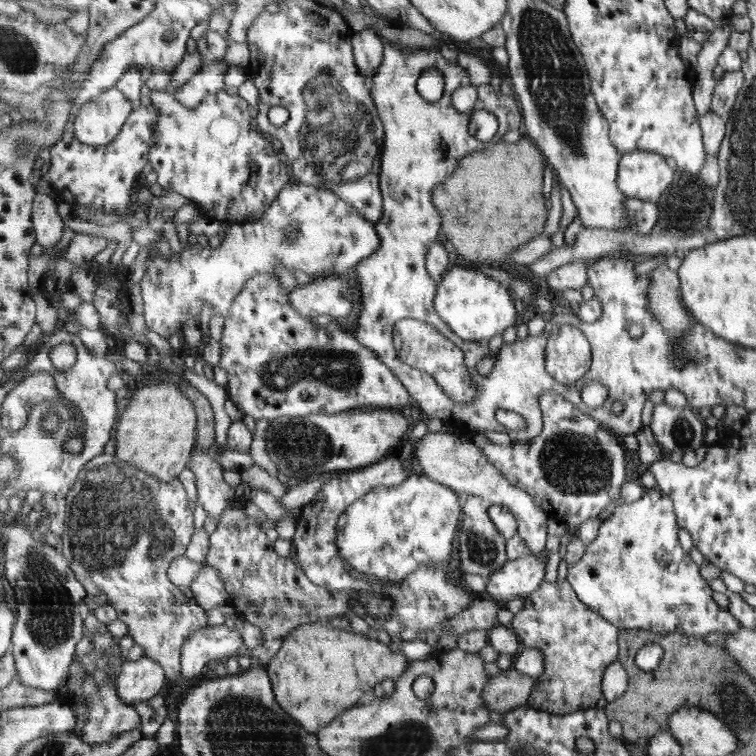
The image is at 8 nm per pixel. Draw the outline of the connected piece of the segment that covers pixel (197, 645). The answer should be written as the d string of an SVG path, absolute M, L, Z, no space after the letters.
M226 625L197 629L183 647L181 655L181 673L185 679L192 679L201 674L203 666L221 658L243 655L246 647L239 628L231 631Z

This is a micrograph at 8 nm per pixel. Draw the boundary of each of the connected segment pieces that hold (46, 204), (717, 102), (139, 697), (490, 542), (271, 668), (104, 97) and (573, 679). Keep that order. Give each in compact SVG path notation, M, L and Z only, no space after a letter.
M41 192L36 196L33 210L37 242L44 249L55 248L57 242L63 238L65 222L57 212L57 202L51 195Z
M724 72L713 93L712 110L727 121L733 112L739 92L744 87L744 72Z
M147 656L139 661L126 660L117 682L119 697L127 705L151 700L163 694L164 689L170 684L163 666Z
M464 496L465 509L463 509L463 521L461 521L461 531L456 537L456 547L458 548L458 563L461 564L461 571L467 574L479 574L483 578L488 578L493 573L505 566L509 561L506 544L508 538L503 536L496 524L489 516L489 506L484 504L484 500L479 496Z
M324 623L297 627L285 637L283 647L265 667L277 700L309 733L318 734L343 712L357 706L361 696L383 678L398 679L408 668L408 657L373 635L359 634Z
M111 86L77 112L74 130L89 146L107 146L120 135L135 104L118 86Z
M567 581L545 582L539 589L532 592L524 601L522 609L512 618L513 631L517 633L523 647L539 648L544 658L544 674L538 678L538 684L534 686L528 707L540 712L555 716L567 716L576 711L587 711L597 707L597 702L604 698L604 677L609 668L619 661L620 655L620 631L621 629L605 620L599 612L595 612L585 604Z

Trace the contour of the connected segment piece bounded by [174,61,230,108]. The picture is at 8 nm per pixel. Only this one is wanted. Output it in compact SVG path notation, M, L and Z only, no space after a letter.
M212 61L204 64L199 73L189 79L181 89L177 89L174 97L186 107L199 106L207 98L207 95L224 90L229 66L228 63Z

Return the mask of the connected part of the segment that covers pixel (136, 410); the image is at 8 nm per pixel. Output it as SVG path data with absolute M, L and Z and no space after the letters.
M178 384L141 388L124 408L118 424L114 439L119 460L165 483L179 478L187 468L197 442L193 436L198 432L198 416L193 400L181 393Z

